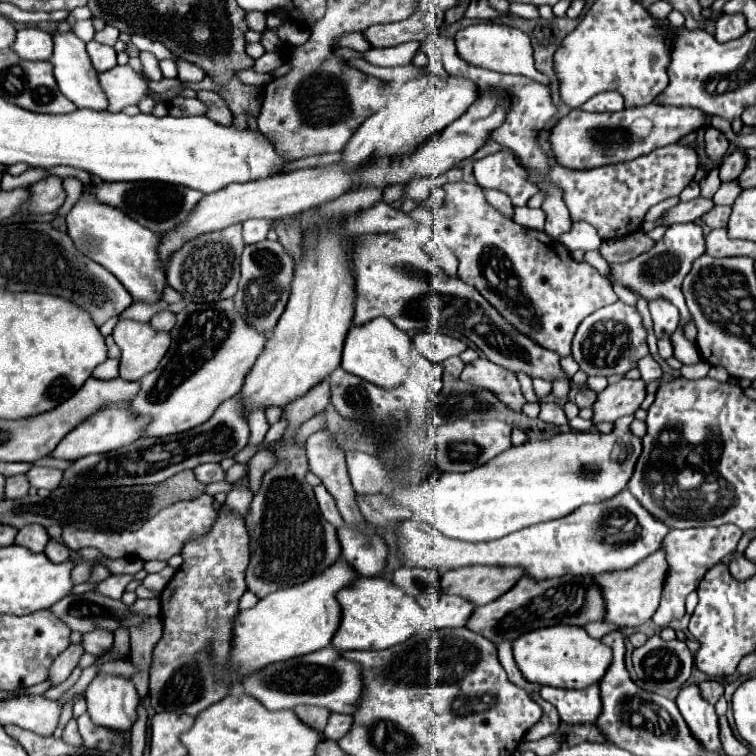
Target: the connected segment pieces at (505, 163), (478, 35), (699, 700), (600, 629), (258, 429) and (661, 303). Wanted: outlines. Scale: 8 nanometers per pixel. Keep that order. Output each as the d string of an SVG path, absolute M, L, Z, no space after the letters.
M496 152L474 162L474 178L482 188L496 188L512 198L514 206L526 206L536 194L528 172L514 160L512 152Z
M492 22L490 24L472 24L464 30L460 30L454 36L454 42L456 42L458 54L468 64L488 68L488 70L494 70L494 72L500 72L500 74L522 74L522 76L528 76L536 82L544 80L544 74L540 74L534 68L530 38L528 38L528 34L524 34L518 28L512 28L512 26L506 26L506 24L492 24Z
M686 684L676 698L680 714L690 726L694 738L698 738L708 750L722 752L718 738L718 716L710 702L704 702L698 684Z
M590 622L588 626L584 626L584 630L590 634L590 636L594 636L594 638L602 638L604 636L604 632L610 632L612 628L616 628L616 626L612 626L612 624L606 624L606 622Z
M252 410L252 414L248 414L248 424L250 424L250 444L264 442L264 436L270 428L270 424L266 420L266 412L264 410Z
M656 298L656 300L648 302L648 308L650 308L650 314L652 314L656 338L658 340L670 338L674 334L674 330L678 328L680 312L664 298Z

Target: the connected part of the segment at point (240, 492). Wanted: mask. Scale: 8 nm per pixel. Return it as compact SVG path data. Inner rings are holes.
M232 488L228 492L228 498L226 498L226 504L230 510L234 510L234 514L238 514L240 518L246 518L248 514L248 506L252 502L252 492L250 488Z

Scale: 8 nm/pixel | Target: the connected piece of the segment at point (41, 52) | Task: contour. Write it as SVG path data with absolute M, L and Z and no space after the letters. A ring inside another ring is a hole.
M28 26L16 34L16 42L12 44L12 50L24 60L50 60L52 46L54 42L48 32L36 26Z

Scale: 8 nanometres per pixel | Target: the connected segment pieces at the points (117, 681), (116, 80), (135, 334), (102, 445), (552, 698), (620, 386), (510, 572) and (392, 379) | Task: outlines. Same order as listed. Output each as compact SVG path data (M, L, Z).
M96 674L88 684L84 698L94 724L126 732L136 720L138 694L134 682L116 674Z
M128 64L114 66L108 72L98 76L102 90L108 96L108 110L122 112L126 106L138 104L142 98L148 96L148 82L142 74L134 72Z
M120 320L112 332L114 342L122 350L120 376L140 380L154 370L170 346L170 334L152 330L148 322Z
M116 404L116 406L106 406L104 410L96 412L92 418L88 418L84 424L76 426L76 430L72 430L70 434L64 436L64 440L56 446L56 450L52 452L54 458L62 458L68 462L74 462L78 458L90 456L90 454L100 454L100 452L110 452L110 450L118 450L134 440L140 438L140 430L144 430L146 426L146 418L136 418L134 414L128 412L128 404Z
M592 684L590 688L584 688L584 690L564 690L564 688L542 686L540 696L552 706L556 706L560 720L564 724L592 724L596 722L602 710L598 684Z
M622 378L616 384L608 384L600 394L596 404L592 406L594 418L592 422L614 422L620 416L634 414L644 396L646 396L646 382L642 378L630 380Z
M464 566L440 574L440 590L482 606L506 594L522 576L522 570L508 566Z
M380 316L372 322L366 322L364 326L352 326L344 340L344 352L342 352L342 368L350 374L356 374L372 384L394 388L404 382L410 366L410 336L402 330L398 330L388 318Z

